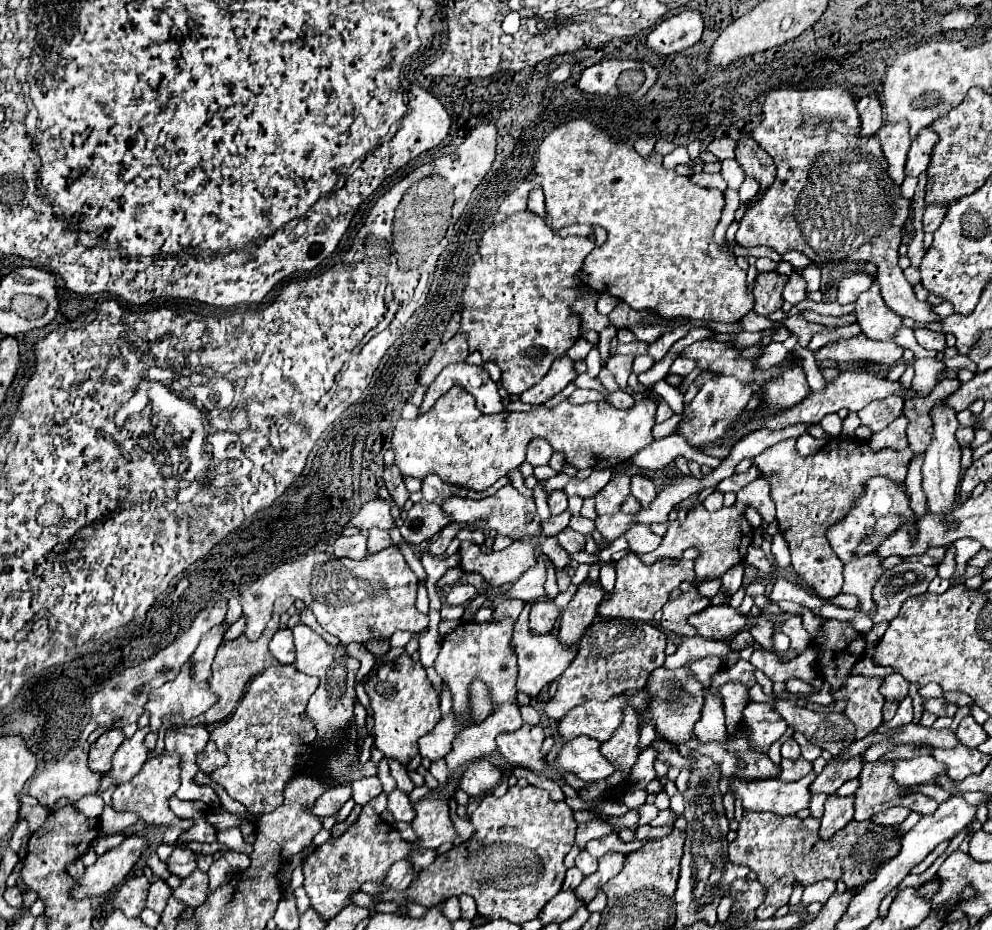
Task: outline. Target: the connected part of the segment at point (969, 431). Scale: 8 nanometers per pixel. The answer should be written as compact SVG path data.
M960 427L956 431L956 437L958 437L958 443L962 447L972 447L972 441L974 441L974 429L972 427Z

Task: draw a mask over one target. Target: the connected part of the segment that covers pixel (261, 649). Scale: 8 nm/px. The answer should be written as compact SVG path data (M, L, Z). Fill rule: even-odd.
M280 597L274 605L274 615L268 623L268 627L264 629L262 637L258 641L248 641L246 637L238 637L234 641L226 641L218 647L218 653L216 653L216 659L214 659L214 673L216 673L216 695L218 695L218 701L212 705L205 713L199 715L196 719L192 719L186 722L186 726L204 724L209 725L218 723L218 721L224 721L232 709L236 709L240 697L244 695L244 689L246 685L252 681L252 677L256 677L256 673L262 673L266 667L272 667L272 665L278 665L276 657L270 653L268 649L268 641L272 639L272 635L280 629L280 617L294 605L294 597Z

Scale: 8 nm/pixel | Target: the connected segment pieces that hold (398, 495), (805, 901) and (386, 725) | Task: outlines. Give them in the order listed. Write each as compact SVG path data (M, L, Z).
M396 465L384 468L383 480L391 498L399 509L402 509L406 501L409 500L410 493L406 488L403 476Z
M818 881L814 885L808 885L804 889L804 895L802 895L802 905L810 905L810 903L826 903L828 897L836 891L836 883L834 881Z
M400 655L392 663L386 663L366 683L366 693L374 709L374 747L386 757L408 765L418 755L418 739L430 733L440 721L440 699L432 689L422 663L414 663L410 655Z

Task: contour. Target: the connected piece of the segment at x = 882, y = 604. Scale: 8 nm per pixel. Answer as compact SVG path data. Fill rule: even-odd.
M920 561L900 563L898 567L888 569L876 583L876 589L872 591L872 597L878 605L878 611L872 617L872 621L892 621L908 597L926 593L934 577L936 567L926 567Z

